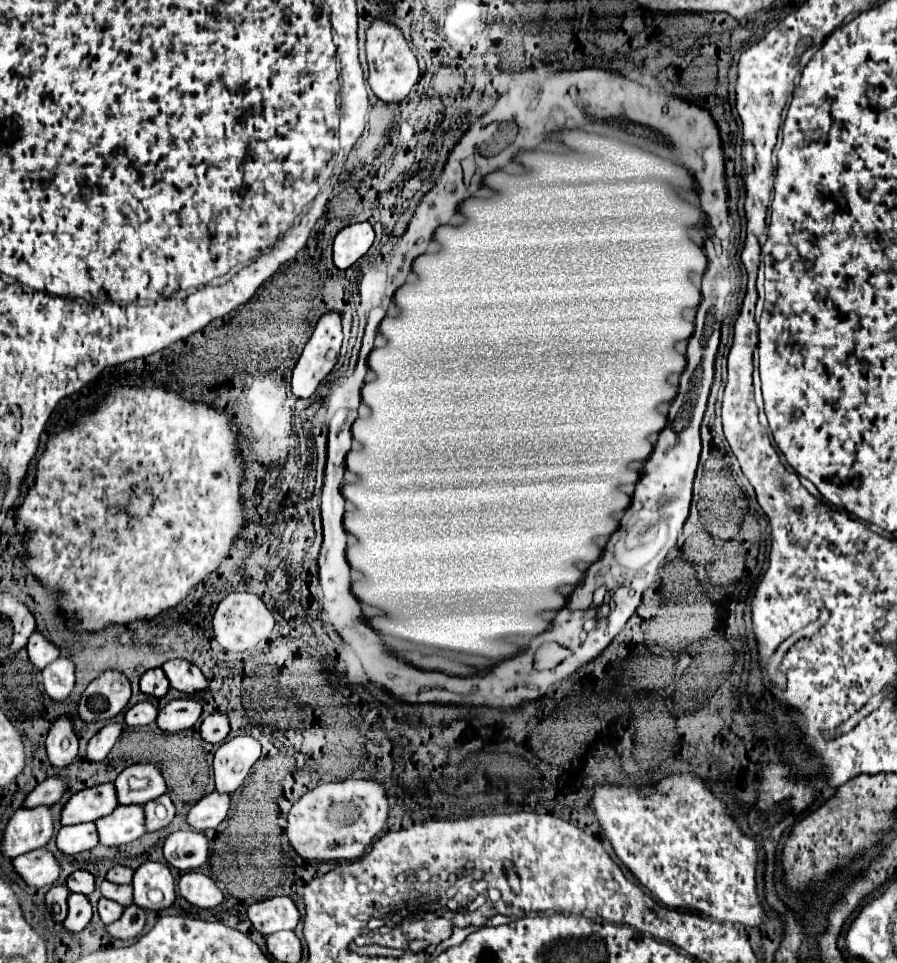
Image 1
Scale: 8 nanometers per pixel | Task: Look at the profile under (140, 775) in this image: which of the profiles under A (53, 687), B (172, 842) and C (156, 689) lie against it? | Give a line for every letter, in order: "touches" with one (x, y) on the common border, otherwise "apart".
A: apart
B: apart
C: apart

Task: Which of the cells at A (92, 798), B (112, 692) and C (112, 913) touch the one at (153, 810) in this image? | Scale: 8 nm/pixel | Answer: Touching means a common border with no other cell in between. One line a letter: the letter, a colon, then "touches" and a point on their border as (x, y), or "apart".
A: apart
B: apart
C: apart

